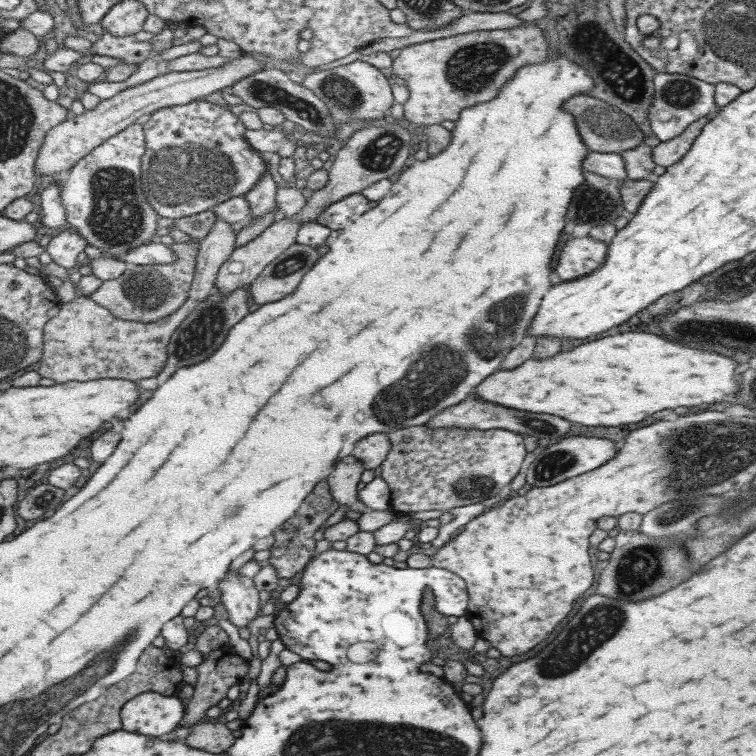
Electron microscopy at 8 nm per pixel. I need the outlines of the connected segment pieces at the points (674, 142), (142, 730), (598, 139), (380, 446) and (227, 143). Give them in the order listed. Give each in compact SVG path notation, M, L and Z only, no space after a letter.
M708 117L699 118L687 126L686 130L676 138L659 143L652 149L652 160L655 160L658 166L664 166L666 169L676 164L689 151L694 139L700 134L702 127L707 122Z
M144 690L122 707L122 729L151 737L169 737L185 715L182 701L176 695Z
M576 94L563 104L563 109L575 116L580 136L590 151L622 153L643 143L645 134L634 119L603 100L588 94Z
M377 433L362 438L355 446L352 455L362 463L362 467L366 470L374 470L382 465L390 450L388 434Z
M200 98L184 105L155 110L143 124L146 150L141 158L142 186L149 205L160 217L186 218L202 214L225 200L244 196L268 168L266 154L254 150L245 139L246 127L230 109Z

